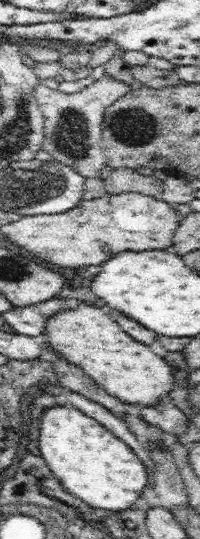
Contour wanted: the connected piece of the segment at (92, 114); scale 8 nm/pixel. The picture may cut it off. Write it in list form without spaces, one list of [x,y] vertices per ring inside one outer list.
[[[106,73],[81,91],[71,94],[51,89],[42,80],[37,81],[32,94],[42,109],[46,123],[46,141],[43,142],[43,150],[51,154],[54,160],[72,167],[84,179],[99,177],[101,170],[109,164],[104,152],[101,117],[107,105],[111,105],[115,99],[119,99],[130,89],[131,85],[115,80]]]

